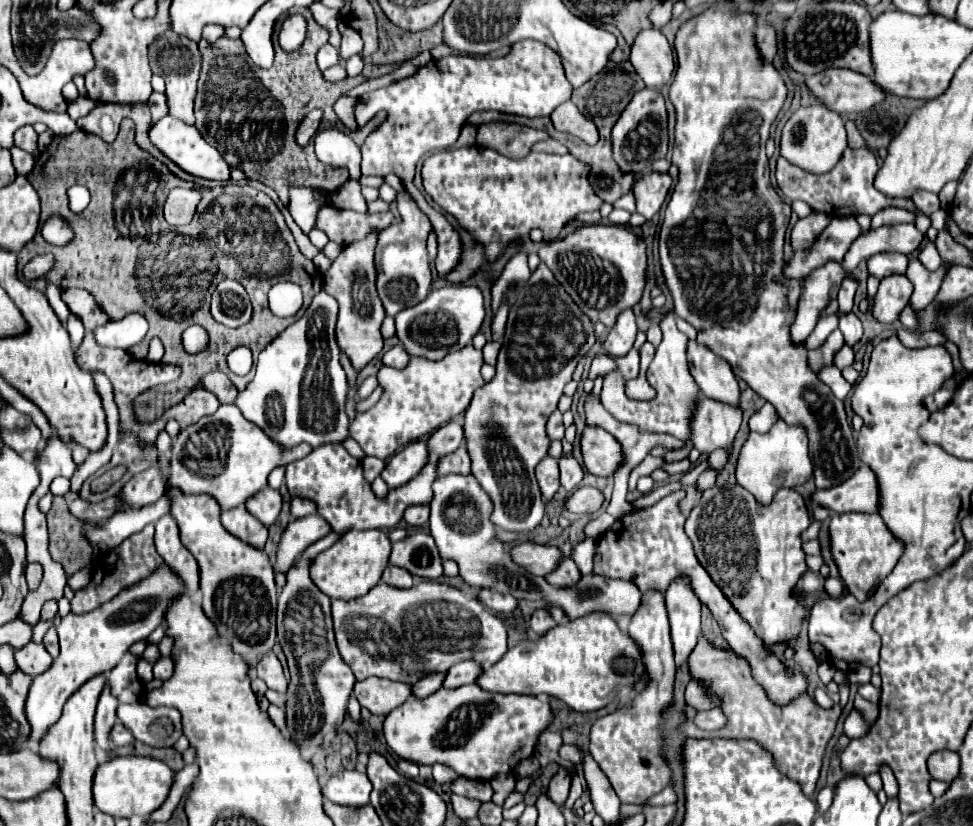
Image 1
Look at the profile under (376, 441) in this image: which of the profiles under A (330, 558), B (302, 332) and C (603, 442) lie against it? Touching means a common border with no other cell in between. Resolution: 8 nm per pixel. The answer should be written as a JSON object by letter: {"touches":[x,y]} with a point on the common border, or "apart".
{"A":"apart","B":{"touches":[349,429]},"C":"apart"}

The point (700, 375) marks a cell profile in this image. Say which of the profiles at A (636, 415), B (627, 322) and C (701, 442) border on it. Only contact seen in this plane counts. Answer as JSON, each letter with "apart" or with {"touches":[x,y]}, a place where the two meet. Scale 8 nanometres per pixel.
{"A":{"touches":[689,369]},"B":"apart","C":{"touches":[719,401]}}

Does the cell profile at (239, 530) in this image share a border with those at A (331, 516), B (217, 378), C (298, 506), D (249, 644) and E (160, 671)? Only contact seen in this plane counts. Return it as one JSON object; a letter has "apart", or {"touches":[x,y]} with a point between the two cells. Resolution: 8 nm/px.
{"A":"apart","B":"apart","C":"apart","D":{"touches":[236,535]},"E":"apart"}

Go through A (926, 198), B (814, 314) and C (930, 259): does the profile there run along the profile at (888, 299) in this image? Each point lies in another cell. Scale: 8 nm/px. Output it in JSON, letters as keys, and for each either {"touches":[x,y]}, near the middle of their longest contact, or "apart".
{"A":"apart","B":"apart","C":"apart"}

